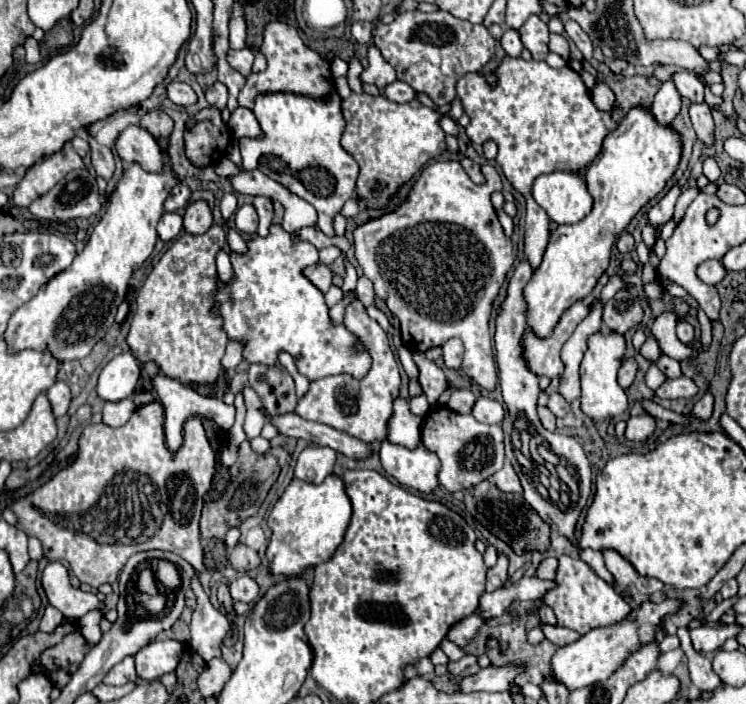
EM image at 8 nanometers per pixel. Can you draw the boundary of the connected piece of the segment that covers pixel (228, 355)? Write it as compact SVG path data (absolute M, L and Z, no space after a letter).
M228 341L226 353L224 353L224 359L222 359L224 369L232 371L240 361L242 361L242 349L240 349L240 345L236 345L236 341Z

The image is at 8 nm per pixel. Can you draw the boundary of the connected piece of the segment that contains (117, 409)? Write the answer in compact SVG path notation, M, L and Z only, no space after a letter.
M130 397L124 399L124 401L106 403L106 405L104 405L104 411L102 411L104 423L110 425L110 427L120 427L120 425L124 425L124 423L130 419L130 415L132 415L134 409L136 409L136 407L134 407L134 401L132 401Z

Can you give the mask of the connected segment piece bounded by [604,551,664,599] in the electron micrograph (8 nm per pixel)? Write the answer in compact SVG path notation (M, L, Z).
M604 551L604 563L614 577L616 591L628 599L646 599L662 591L664 583L650 577L640 577L636 569L616 551Z

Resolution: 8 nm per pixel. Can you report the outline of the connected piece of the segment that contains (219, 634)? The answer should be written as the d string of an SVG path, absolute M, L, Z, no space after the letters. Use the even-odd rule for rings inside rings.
M192 581L192 591L198 597L198 607L194 609L189 624L190 647L206 661L220 657L220 643L230 631L230 621L225 614L214 609L208 601L208 595L202 591L200 581Z

